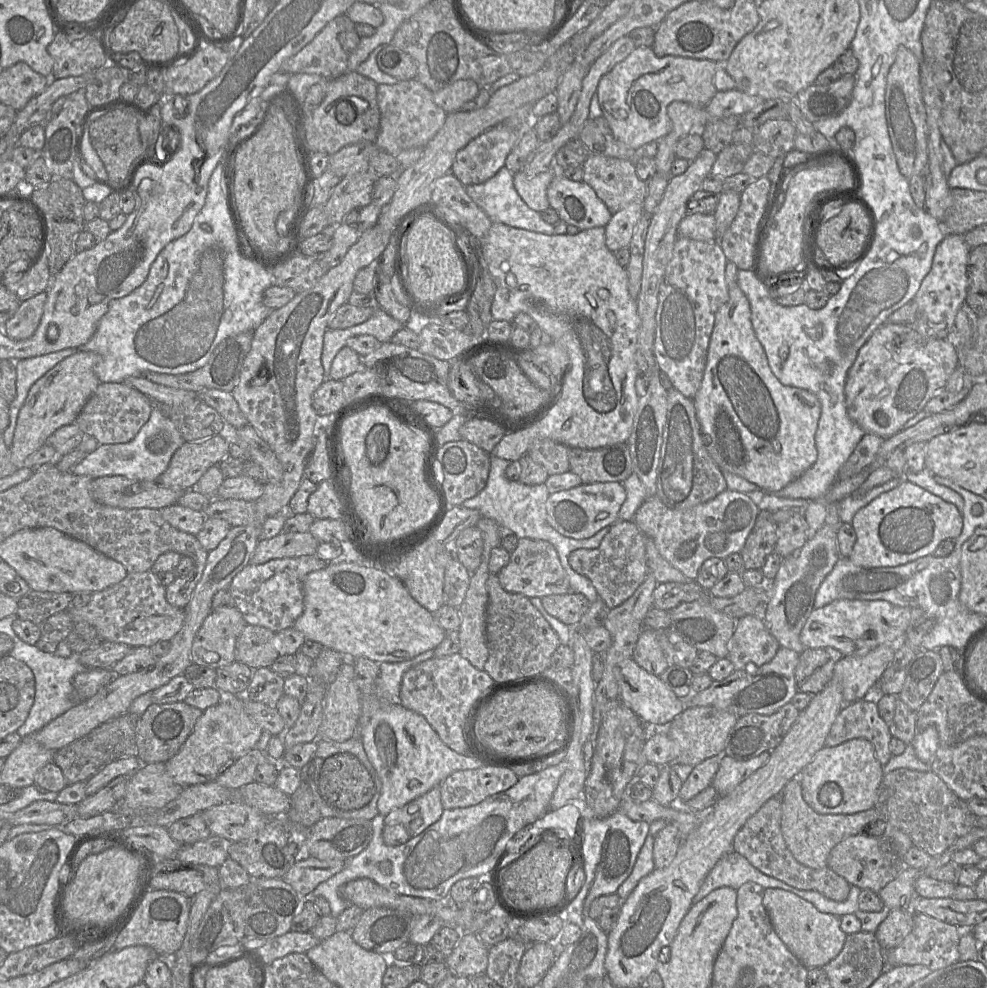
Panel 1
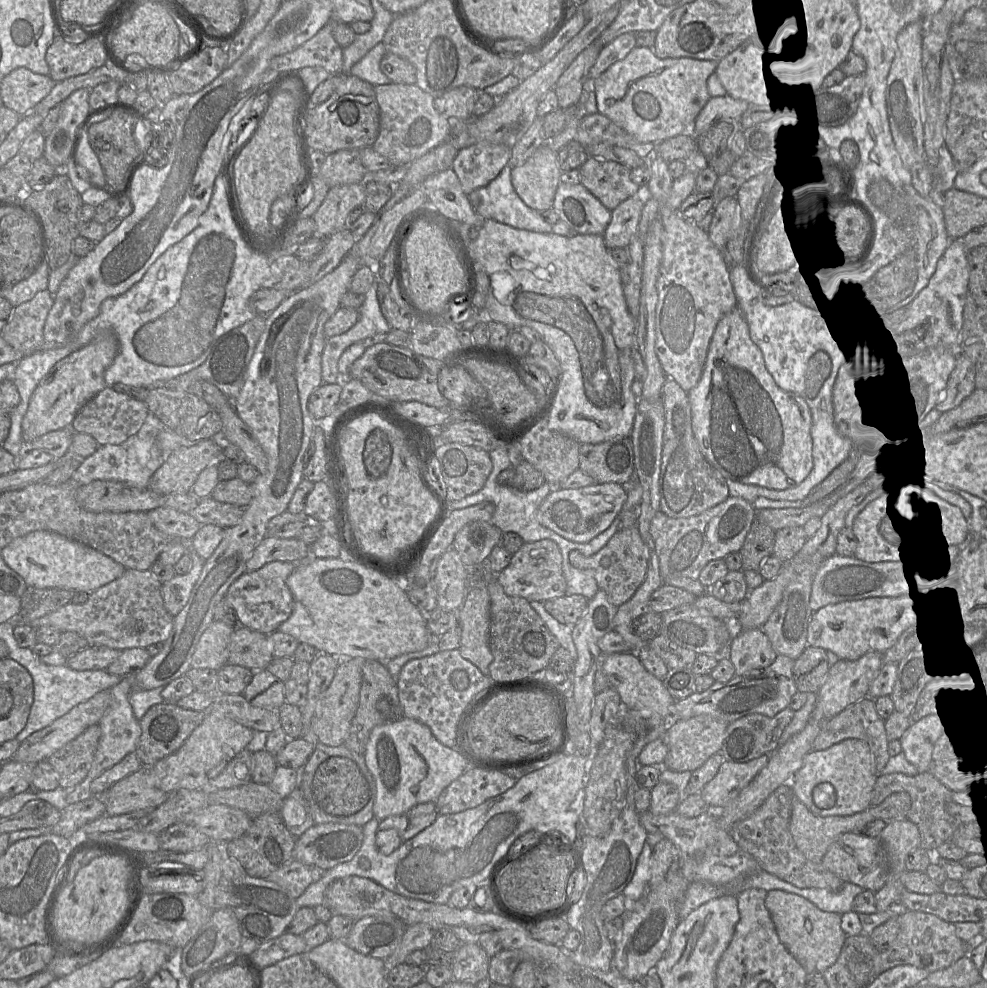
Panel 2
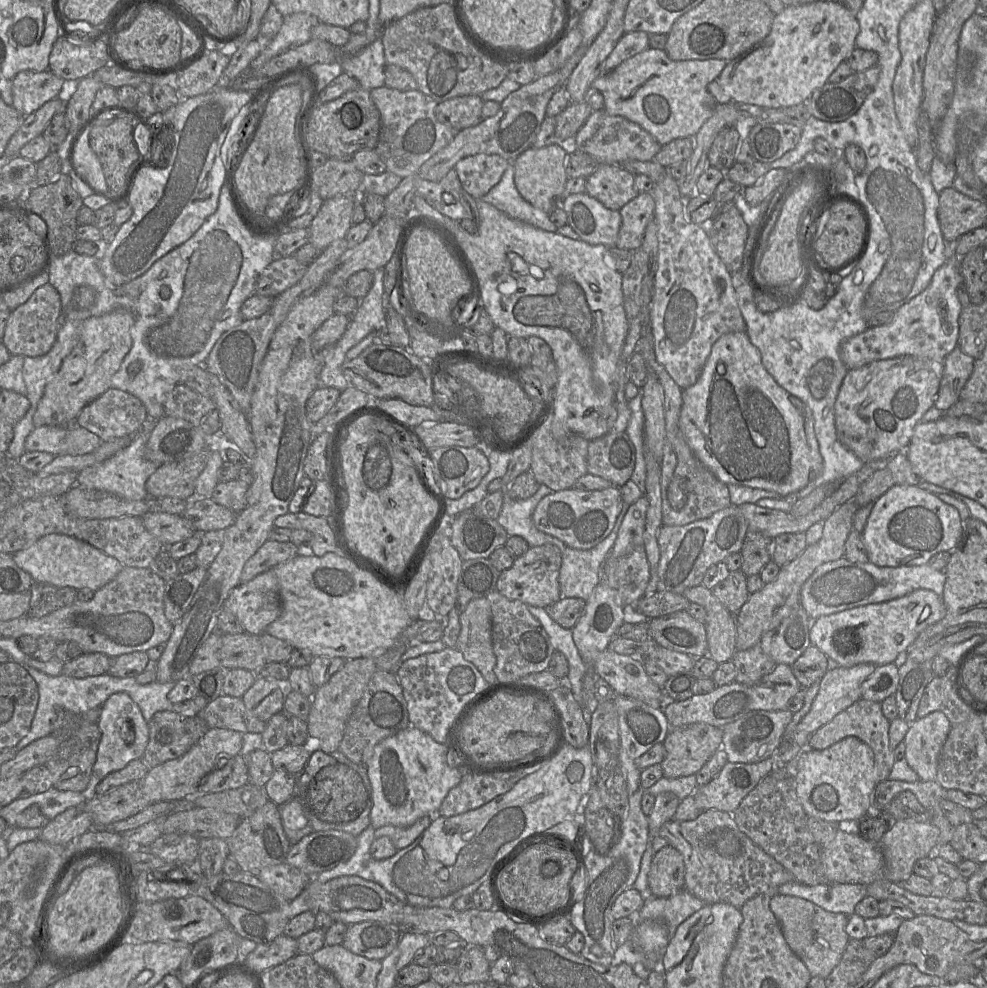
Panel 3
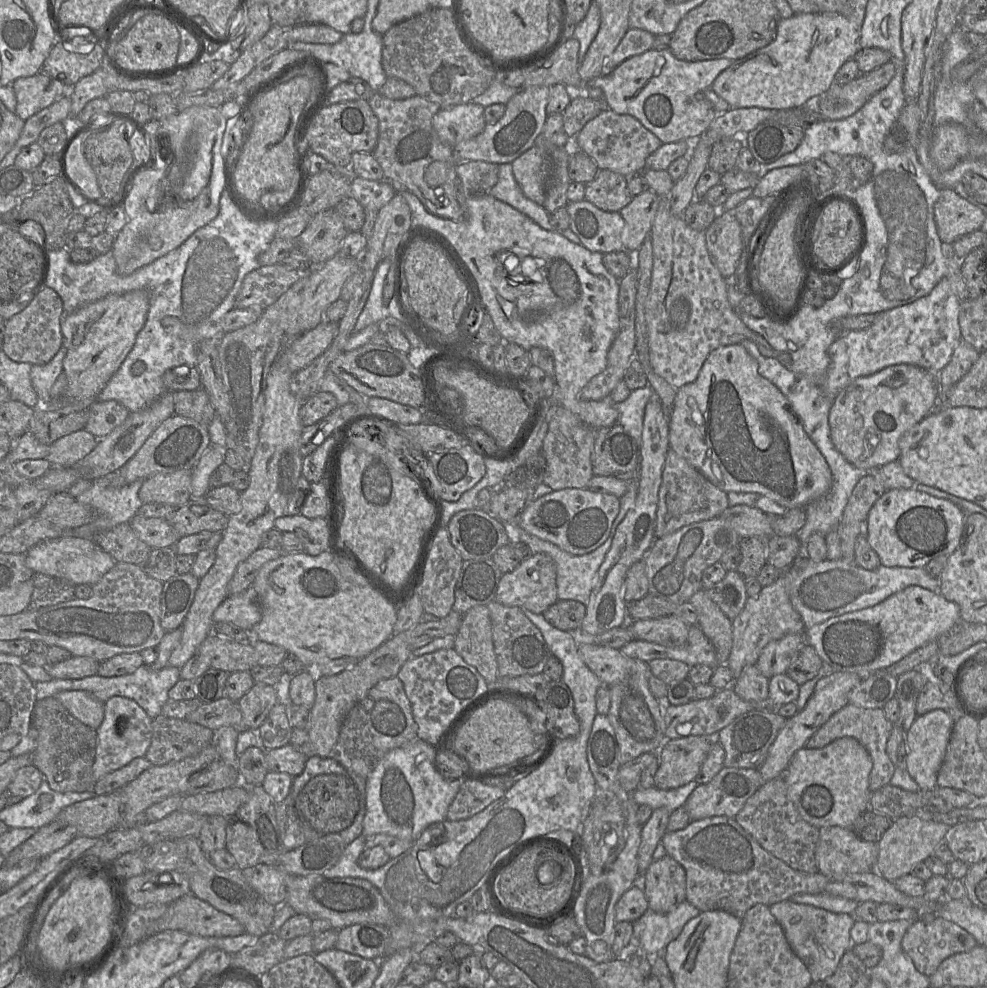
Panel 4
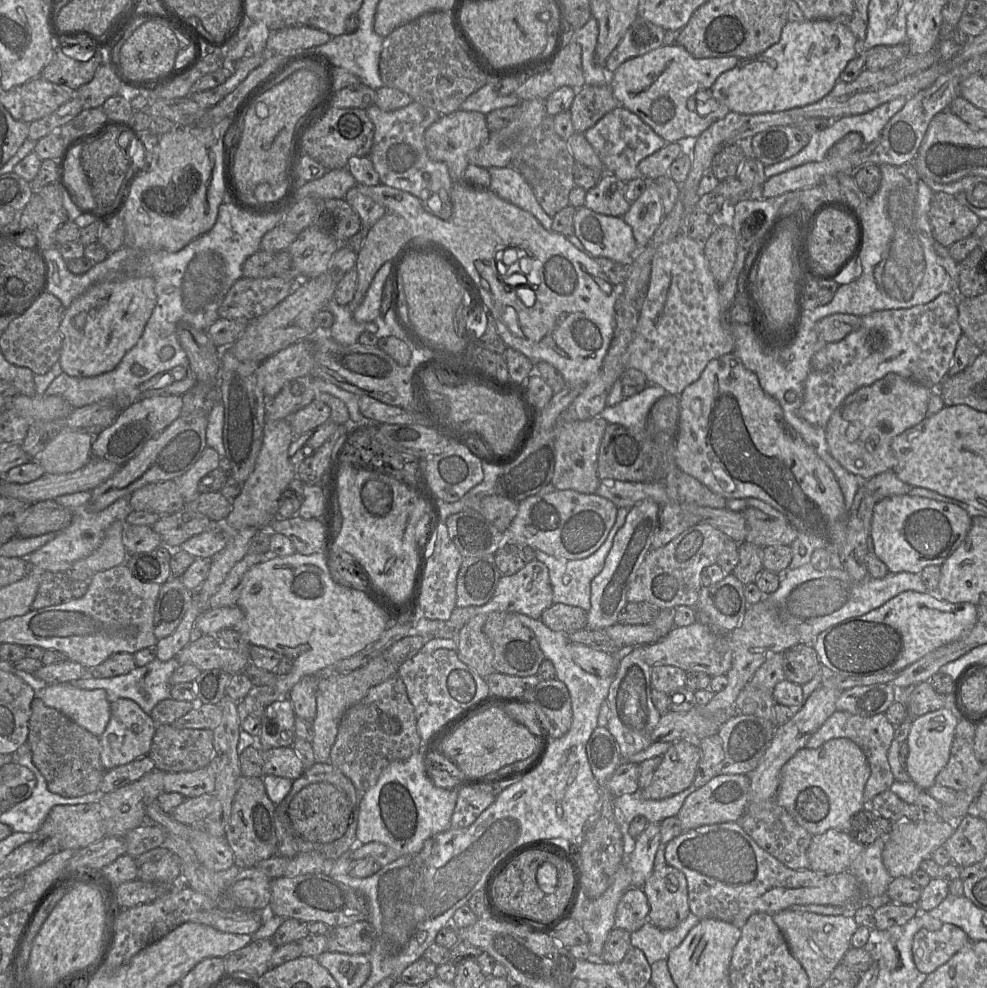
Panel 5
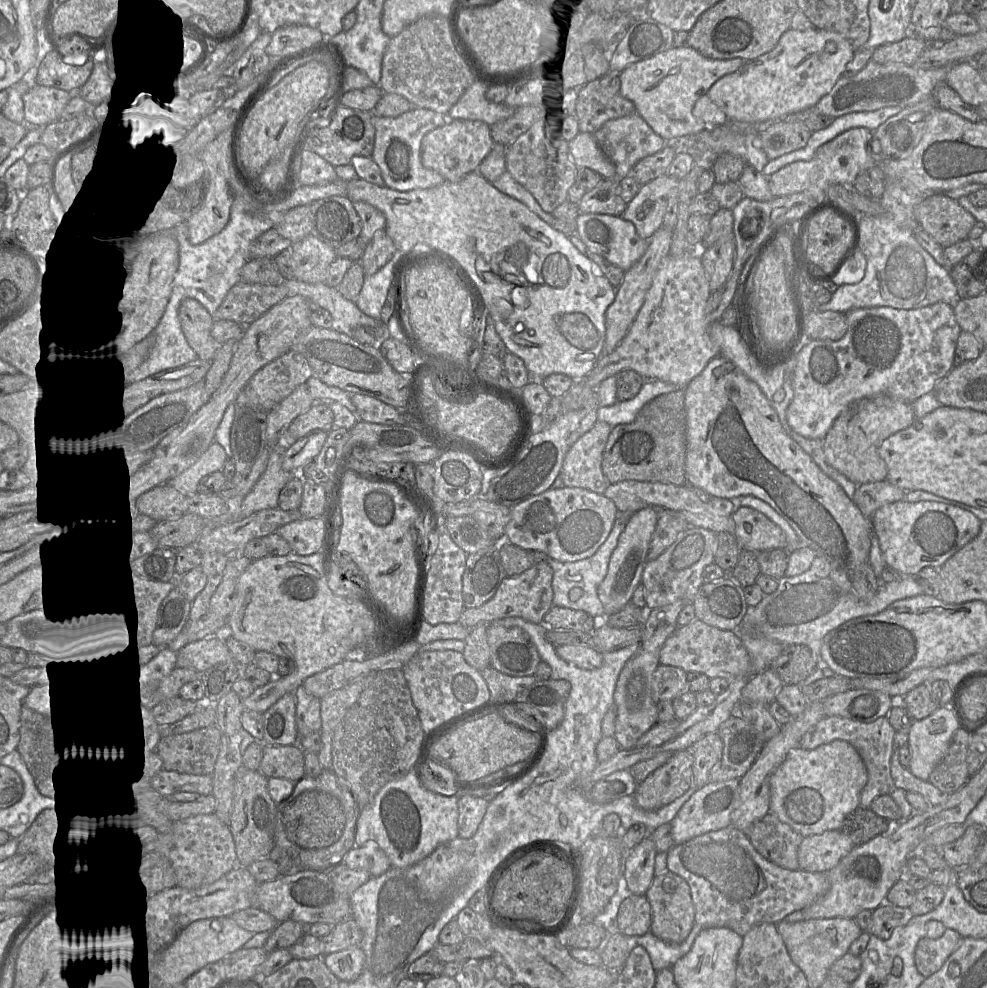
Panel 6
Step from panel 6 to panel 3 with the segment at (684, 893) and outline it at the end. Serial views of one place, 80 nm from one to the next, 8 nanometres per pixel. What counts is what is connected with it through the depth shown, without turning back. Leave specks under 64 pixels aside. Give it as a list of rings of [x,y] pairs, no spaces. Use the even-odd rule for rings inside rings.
[[[667,844],[652,858],[648,873],[648,893],[669,897],[684,888],[685,867],[681,853]]]

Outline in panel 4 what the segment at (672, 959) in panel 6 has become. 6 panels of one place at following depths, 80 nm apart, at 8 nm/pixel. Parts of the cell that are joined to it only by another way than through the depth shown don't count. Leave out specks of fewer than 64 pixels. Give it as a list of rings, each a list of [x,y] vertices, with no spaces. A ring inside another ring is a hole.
[[[687,900],[668,913],[657,913],[648,908],[641,917],[632,922],[633,934],[629,944],[623,948],[623,957],[614,958],[623,958],[628,961],[630,955],[646,956],[652,967],[654,957],[662,956],[666,946],[679,936],[684,925],[699,913],[700,910]]]

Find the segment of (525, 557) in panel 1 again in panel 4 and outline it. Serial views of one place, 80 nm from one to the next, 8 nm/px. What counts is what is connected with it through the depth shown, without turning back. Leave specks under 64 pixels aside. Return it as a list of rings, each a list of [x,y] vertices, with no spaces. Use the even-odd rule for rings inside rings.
[[[533,553],[528,559],[522,560],[513,571],[502,574],[495,600],[506,606],[517,606],[536,614],[542,614],[558,601],[555,561],[545,553]]]

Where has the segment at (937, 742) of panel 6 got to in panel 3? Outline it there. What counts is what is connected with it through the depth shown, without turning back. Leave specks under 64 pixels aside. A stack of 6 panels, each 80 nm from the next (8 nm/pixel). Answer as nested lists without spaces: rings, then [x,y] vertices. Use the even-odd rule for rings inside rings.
[[[941,711],[916,718],[905,737],[905,759],[922,781],[936,780],[938,758],[952,725]]]

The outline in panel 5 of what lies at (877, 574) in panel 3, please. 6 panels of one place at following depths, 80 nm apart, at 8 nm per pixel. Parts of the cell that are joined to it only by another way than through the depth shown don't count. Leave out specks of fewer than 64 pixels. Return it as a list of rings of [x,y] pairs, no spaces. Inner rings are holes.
[[[811,562],[796,569],[788,569],[783,573],[779,588],[767,597],[767,607],[773,609],[780,620],[794,628],[800,635],[800,643],[813,647],[817,636],[826,629],[847,619],[864,615],[886,603],[891,598],[904,591],[927,593],[929,590],[923,583],[920,574],[911,572],[889,572],[883,578],[868,575],[863,580],[853,579],[843,568],[829,567],[825,570],[815,569]]]

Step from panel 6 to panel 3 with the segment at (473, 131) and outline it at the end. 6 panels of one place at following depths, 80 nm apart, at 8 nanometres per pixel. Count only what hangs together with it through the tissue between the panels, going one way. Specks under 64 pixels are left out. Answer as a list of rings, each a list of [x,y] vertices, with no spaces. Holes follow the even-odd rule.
[[[478,95],[460,96],[439,102],[435,107],[436,119],[455,133],[478,125],[484,101]]]

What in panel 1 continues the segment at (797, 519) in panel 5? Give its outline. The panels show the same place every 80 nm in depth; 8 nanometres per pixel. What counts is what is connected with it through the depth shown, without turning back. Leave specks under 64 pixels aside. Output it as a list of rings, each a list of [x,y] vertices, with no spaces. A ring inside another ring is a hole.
[[[727,260],[725,278],[729,299],[716,313],[702,383],[693,402],[704,445],[720,469],[756,484],[766,493],[776,493],[799,478],[817,460],[815,434],[821,404],[812,392],[783,385],[773,374],[752,326],[750,303],[738,285],[738,270]]]

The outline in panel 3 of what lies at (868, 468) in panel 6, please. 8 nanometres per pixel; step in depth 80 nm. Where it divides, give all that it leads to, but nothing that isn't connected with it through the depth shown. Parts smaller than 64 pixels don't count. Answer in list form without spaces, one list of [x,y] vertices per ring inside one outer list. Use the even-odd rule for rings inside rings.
[[[899,356],[877,360],[848,370],[835,402],[835,425],[839,441],[863,464],[886,461],[894,454],[905,452],[916,425],[924,413],[934,406],[943,375],[943,362],[914,356]]]

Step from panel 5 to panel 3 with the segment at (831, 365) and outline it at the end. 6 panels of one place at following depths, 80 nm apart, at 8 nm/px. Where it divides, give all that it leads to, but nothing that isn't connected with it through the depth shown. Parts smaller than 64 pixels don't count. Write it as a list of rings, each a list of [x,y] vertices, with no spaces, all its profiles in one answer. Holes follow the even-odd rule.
[[[950,252],[949,259],[935,271],[928,287],[896,310],[889,323],[868,327],[864,332],[841,344],[839,354],[847,369],[899,356],[943,362],[958,346],[959,317],[962,310],[957,294],[960,284],[962,275],[959,270],[959,258],[955,258]]]

